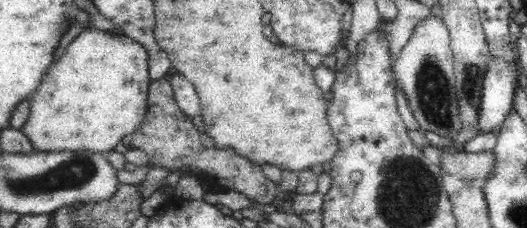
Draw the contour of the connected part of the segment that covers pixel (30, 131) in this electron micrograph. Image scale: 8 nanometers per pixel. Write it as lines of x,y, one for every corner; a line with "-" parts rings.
97,28
83,30
71,46
65,50
57,64
51,64
37,90
31,94
31,110
21,126
21,134
33,146
37,154
51,152
79,152
89,150
99,156
109,156
125,136
139,130
147,114
147,90
149,90
149,66
147,50
129,36
109,34

